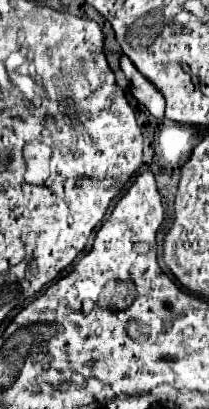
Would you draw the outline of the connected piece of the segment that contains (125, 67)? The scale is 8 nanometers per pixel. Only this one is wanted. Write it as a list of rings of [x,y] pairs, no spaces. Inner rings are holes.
[[[121,56],[121,70],[129,80],[129,90],[131,94],[155,116],[155,118],[163,118],[163,108],[165,108],[165,98],[163,94],[147,80],[143,78],[143,74],[135,68],[135,64],[127,58]]]

